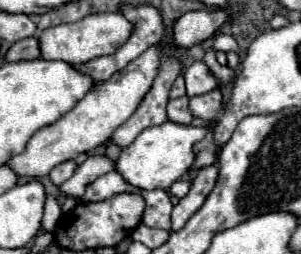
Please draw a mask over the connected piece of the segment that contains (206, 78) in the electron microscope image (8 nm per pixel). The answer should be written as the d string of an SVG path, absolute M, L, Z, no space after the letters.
M193 62L185 72L185 82L187 82L187 96L199 96L205 92L211 92L217 88L217 80L207 68L205 62Z

